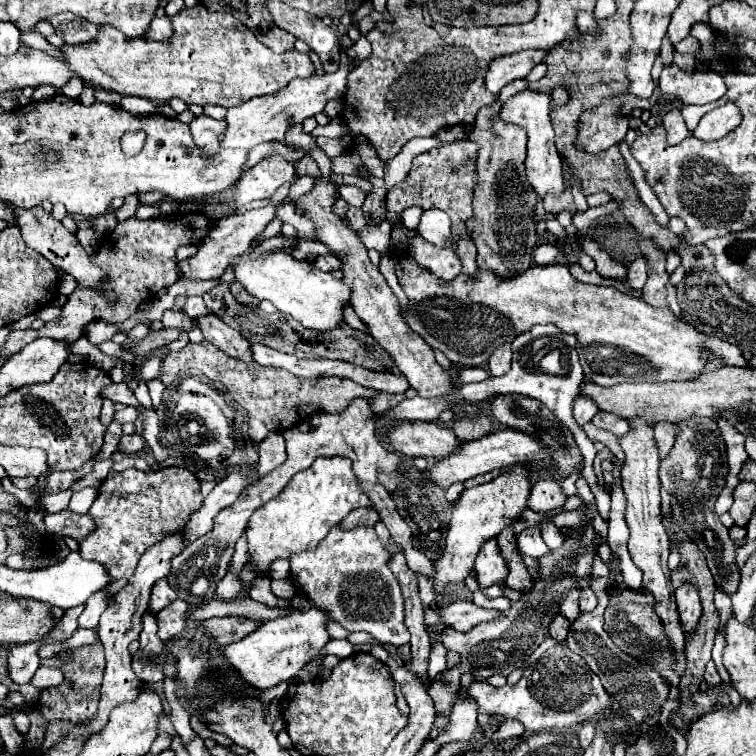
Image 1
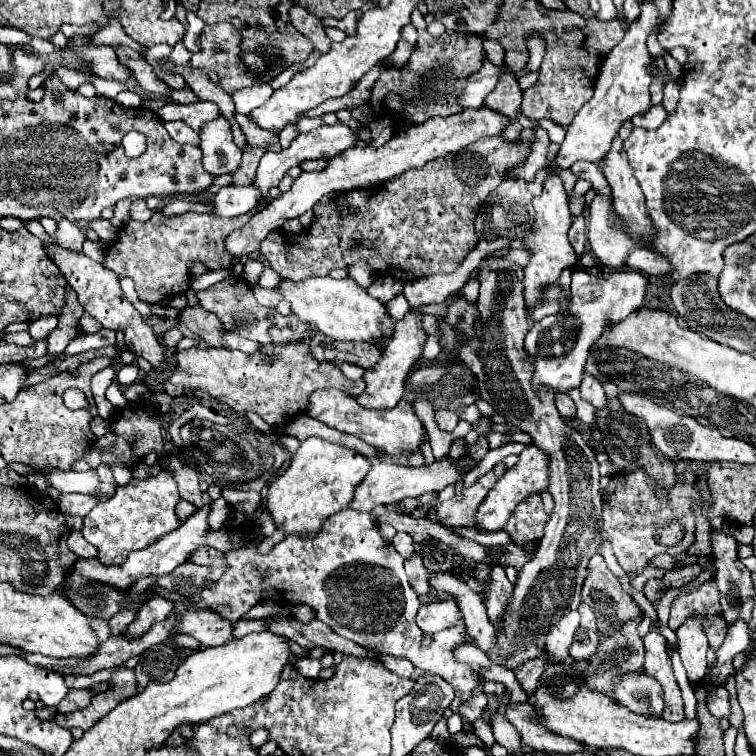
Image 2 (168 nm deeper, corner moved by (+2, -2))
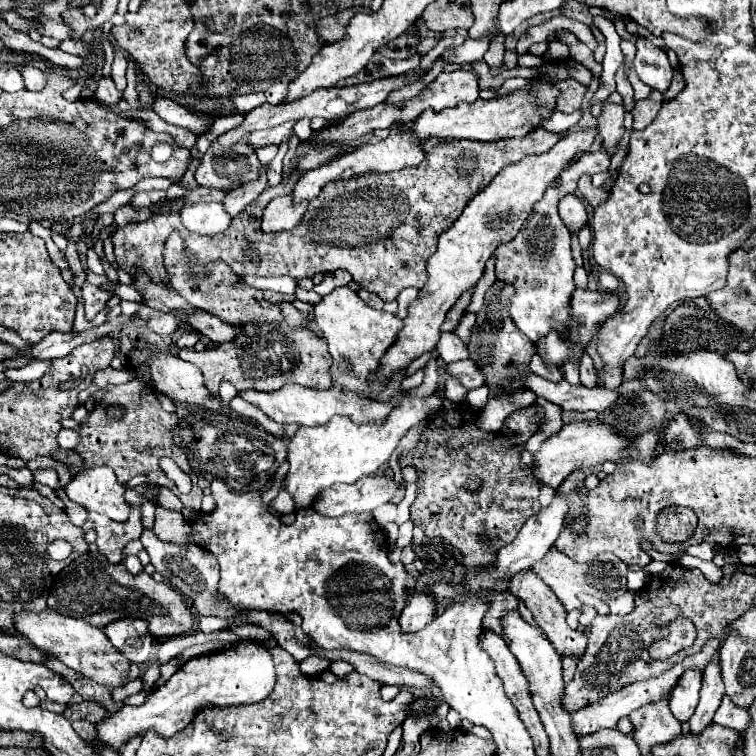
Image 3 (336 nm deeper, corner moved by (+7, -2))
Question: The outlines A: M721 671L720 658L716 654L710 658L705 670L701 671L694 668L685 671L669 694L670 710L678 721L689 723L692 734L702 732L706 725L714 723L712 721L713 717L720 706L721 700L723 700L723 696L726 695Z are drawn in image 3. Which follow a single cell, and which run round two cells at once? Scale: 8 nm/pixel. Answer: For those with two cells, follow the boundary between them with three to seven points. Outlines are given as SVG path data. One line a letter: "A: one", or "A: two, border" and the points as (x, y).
A: two, border (702, 671), (697, 704), (688, 722)

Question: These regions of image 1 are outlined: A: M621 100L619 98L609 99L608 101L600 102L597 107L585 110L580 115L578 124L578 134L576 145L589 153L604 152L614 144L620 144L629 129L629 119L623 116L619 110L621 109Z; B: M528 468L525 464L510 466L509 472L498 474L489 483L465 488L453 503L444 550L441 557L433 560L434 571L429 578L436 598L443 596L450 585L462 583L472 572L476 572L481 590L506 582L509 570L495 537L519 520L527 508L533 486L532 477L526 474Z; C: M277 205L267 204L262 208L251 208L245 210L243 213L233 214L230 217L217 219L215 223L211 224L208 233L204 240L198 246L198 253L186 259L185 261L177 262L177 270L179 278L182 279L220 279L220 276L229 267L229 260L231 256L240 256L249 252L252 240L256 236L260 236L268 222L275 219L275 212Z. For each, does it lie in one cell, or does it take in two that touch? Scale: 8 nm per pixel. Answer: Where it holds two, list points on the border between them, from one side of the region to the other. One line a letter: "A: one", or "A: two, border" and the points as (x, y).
A: one
B: two, border (494, 538), (487, 539), (479, 547), (474, 560), (473, 569), (475, 571)
C: one

